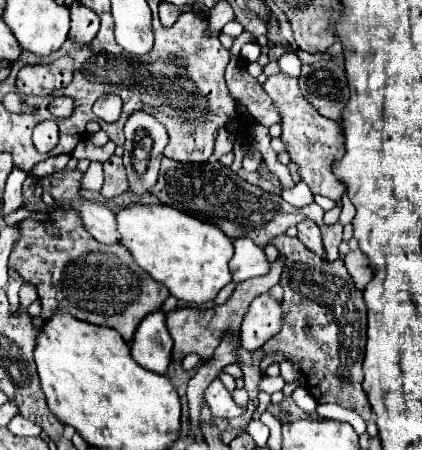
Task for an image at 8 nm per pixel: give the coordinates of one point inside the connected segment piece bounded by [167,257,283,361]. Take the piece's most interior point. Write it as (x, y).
(194, 330)

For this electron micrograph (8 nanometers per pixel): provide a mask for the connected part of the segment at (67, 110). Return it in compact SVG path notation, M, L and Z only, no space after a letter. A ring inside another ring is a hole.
M53 97L53 101L49 103L49 111L55 115L55 117L69 117L71 113L73 113L73 101L71 101L71 97Z

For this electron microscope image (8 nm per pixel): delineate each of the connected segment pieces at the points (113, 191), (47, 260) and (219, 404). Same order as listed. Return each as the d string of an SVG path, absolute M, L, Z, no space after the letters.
M113 155L109 161L105 161L103 171L105 171L105 183L103 183L101 195L105 199L111 199L111 197L115 197L119 193L129 191L129 181L127 181L127 173L125 173L121 157Z
M49 211L47 221L37 219L23 219L19 223L19 239L13 245L13 251L9 255L9 269L17 271L23 281L33 283L39 291L39 301L43 305L41 317L49 319L53 311L71 313L75 319L93 323L93 325L105 325L121 333L125 341L133 339L133 333L141 319L153 311L159 311L163 301L171 295L165 285L159 285L155 279L151 279L139 265L131 261L131 255L121 245L103 245L87 229L83 229L83 223L75 213L67 211Z
M213 379L211 385L205 389L205 401L211 409L213 417L221 417L221 419L233 419L239 417L245 409L235 405L235 401L231 399L231 393L225 389L225 385L221 383L221 379Z

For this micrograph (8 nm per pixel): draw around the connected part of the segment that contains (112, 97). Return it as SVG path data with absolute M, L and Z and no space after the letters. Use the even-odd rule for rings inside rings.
M107 93L95 101L93 112L108 123L117 121L122 110L122 99L115 93Z

